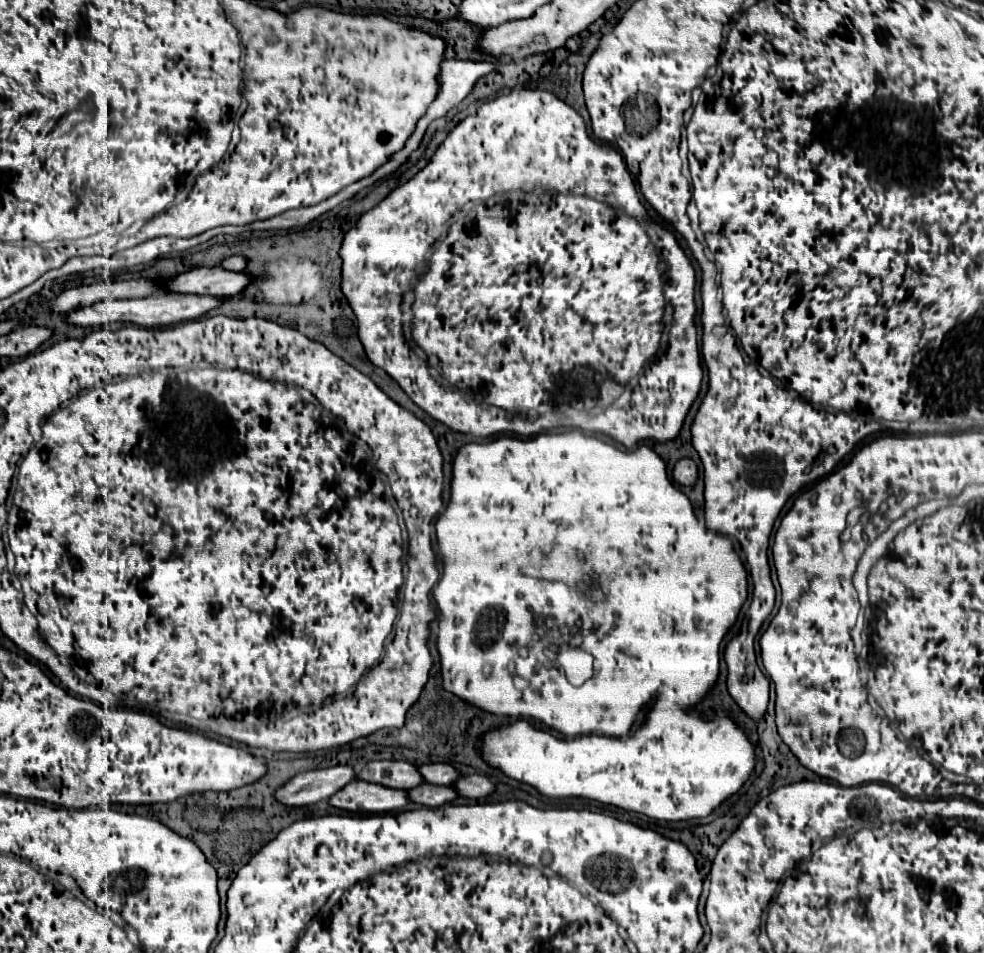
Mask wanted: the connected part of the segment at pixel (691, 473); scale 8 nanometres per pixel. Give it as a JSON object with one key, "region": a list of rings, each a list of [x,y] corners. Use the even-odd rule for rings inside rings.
{"region":[[[679,459],[673,467],[673,479],[679,485],[693,485],[697,481],[697,465],[693,459]]]}

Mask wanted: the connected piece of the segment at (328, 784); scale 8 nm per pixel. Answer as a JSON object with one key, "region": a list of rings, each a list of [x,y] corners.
{"region":[[[345,765],[297,773],[279,791],[275,791],[275,799],[289,807],[313,805],[319,801],[327,801],[353,779],[355,779],[353,769]]]}

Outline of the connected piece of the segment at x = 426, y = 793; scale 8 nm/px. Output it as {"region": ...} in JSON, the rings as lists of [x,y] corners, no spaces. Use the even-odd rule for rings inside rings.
{"region":[[[421,783],[419,787],[413,787],[407,791],[409,799],[413,803],[419,805],[427,805],[427,807],[439,807],[445,803],[451,803],[457,799],[455,789],[451,787],[439,787],[439,785],[429,785],[429,783]]]}

